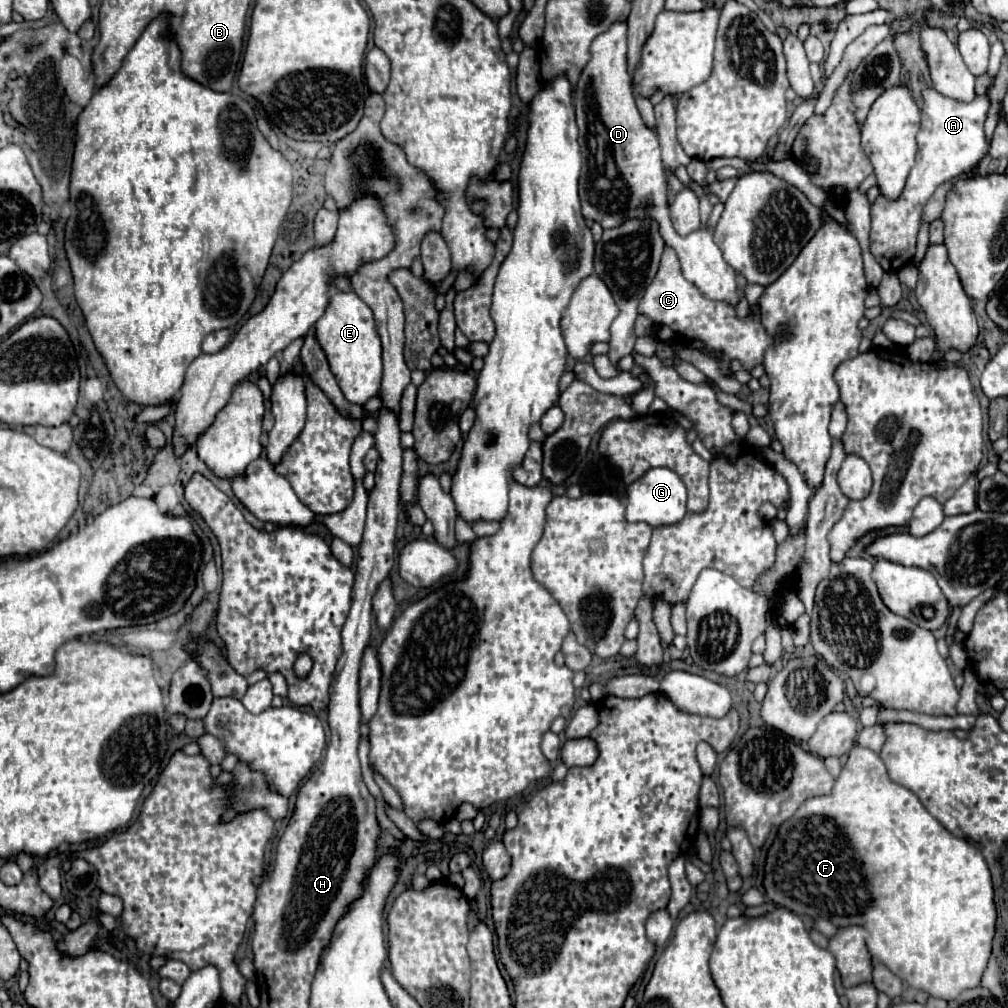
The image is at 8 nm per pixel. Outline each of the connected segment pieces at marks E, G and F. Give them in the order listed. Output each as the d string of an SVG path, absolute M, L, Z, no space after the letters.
M337 291L329 301L329 309L315 325L315 337L323 347L331 365L331 373L337 379L347 401L365 405L371 397L379 395L383 371L381 339L375 327L373 311L365 301L361 301L353 291Z
M667 467L649 469L649 473L639 477L627 489L627 513L625 513L625 517L631 523L643 521L643 523L647 523L651 527L667 527L667 525L679 523L685 513L687 513L687 489L685 489L685 483L681 481L681 477L677 473L673 473Z
M853 745L847 763L843 765L841 775L835 779L833 793L831 795L821 795L821 797L811 797L807 799L791 819L779 825L779 831L773 839L773 845L767 851L765 859L765 875L763 875L763 887L765 895L779 907L785 907L797 915L807 915L813 919L829 919L835 927L849 927L849 925L861 925L867 929L867 949L873 959L881 961L893 975L903 979L915 989L927 991L931 997L939 997L945 1001L957 999L961 991L979 987L981 975L985 971L985 965L989 961L991 953L991 941L995 933L995 903L993 903L993 885L991 885L991 875L987 869L987 863L981 855L981 851L971 845L965 839L953 837L917 799L915 793L909 789L893 783L887 775L887 769L877 753L871 749L863 749L859 745Z

